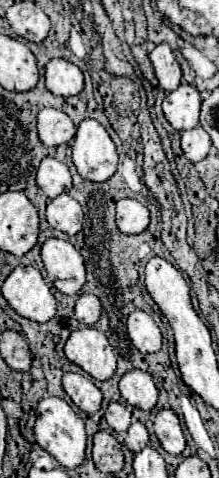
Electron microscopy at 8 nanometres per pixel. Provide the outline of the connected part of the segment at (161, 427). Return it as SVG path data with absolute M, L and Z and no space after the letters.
M168 408L158 410L156 420L154 420L154 434L158 436L162 448L168 454L172 454L172 456L182 454L182 450L186 446L186 438L184 438L180 420L174 410L168 410Z

